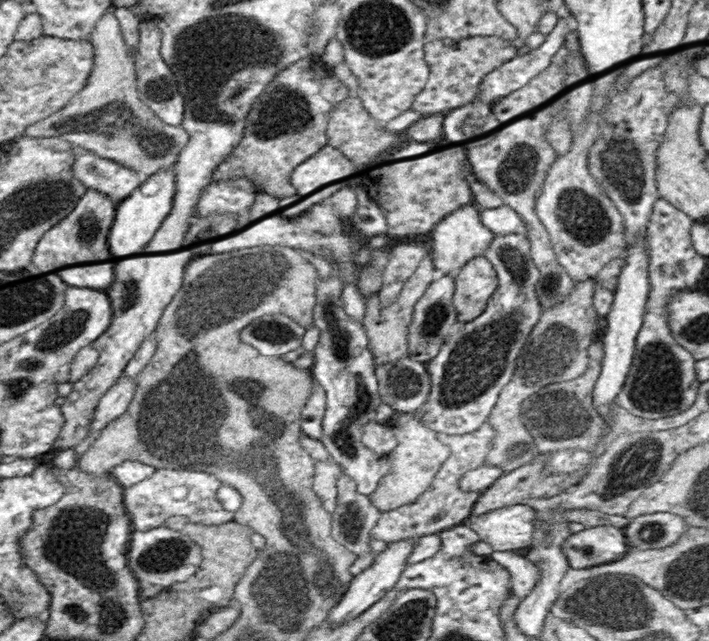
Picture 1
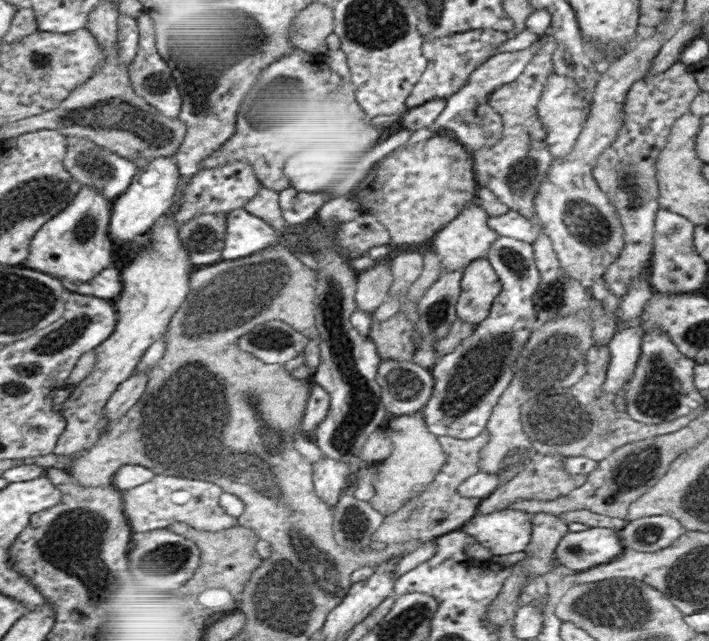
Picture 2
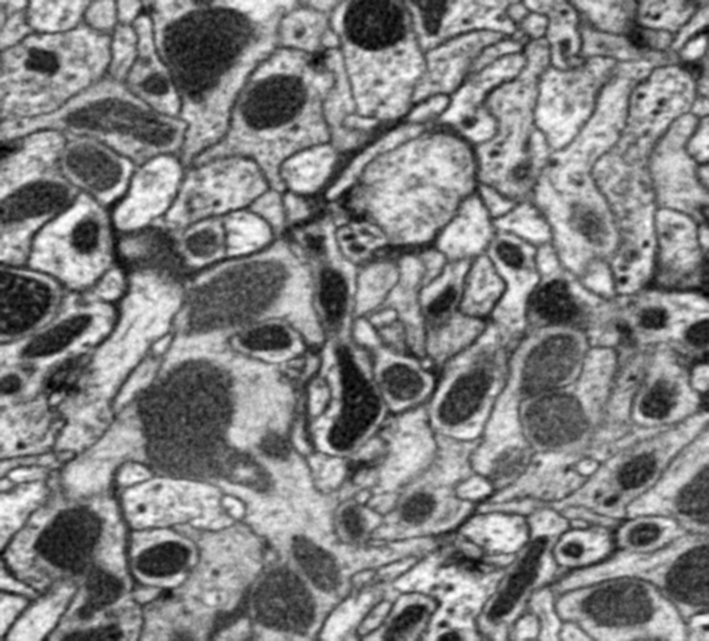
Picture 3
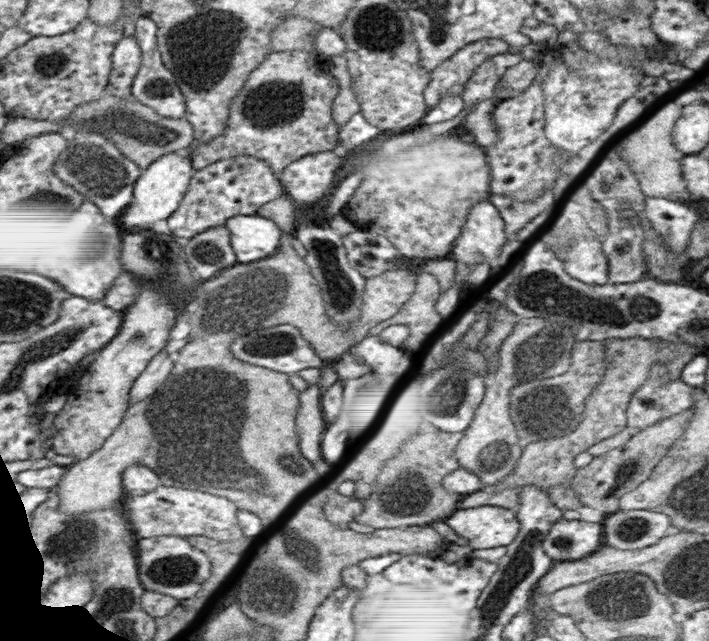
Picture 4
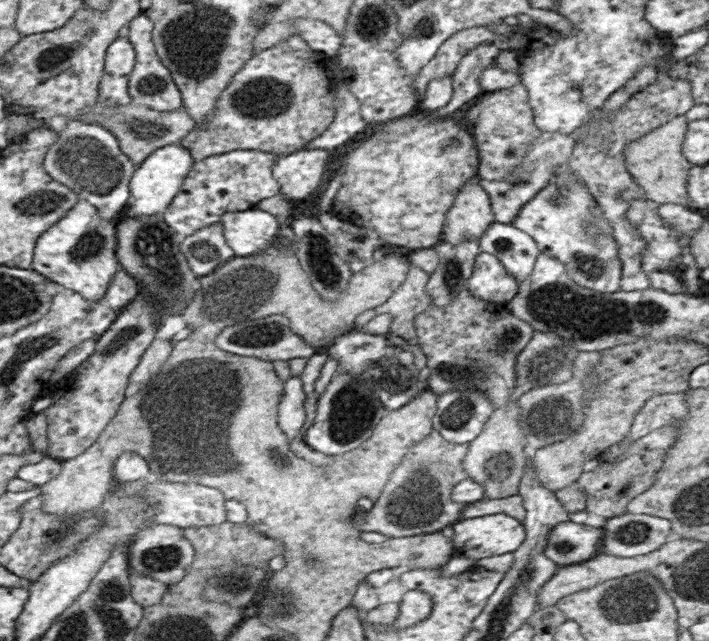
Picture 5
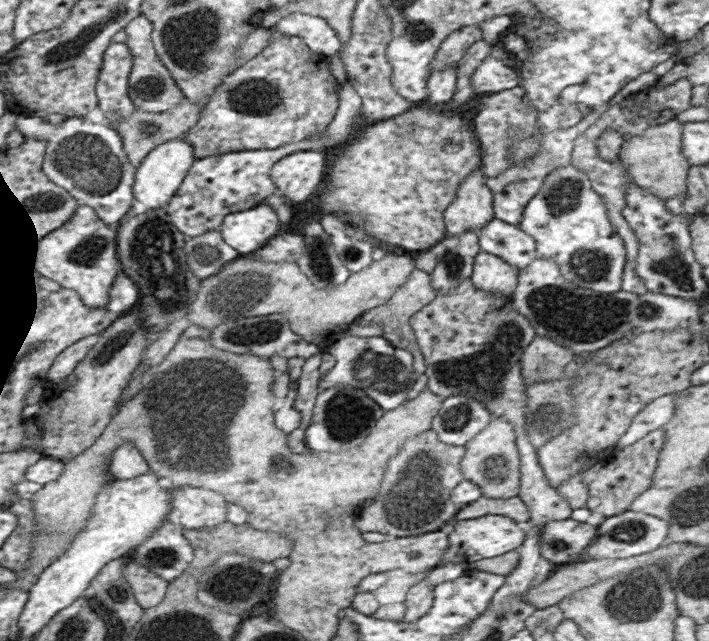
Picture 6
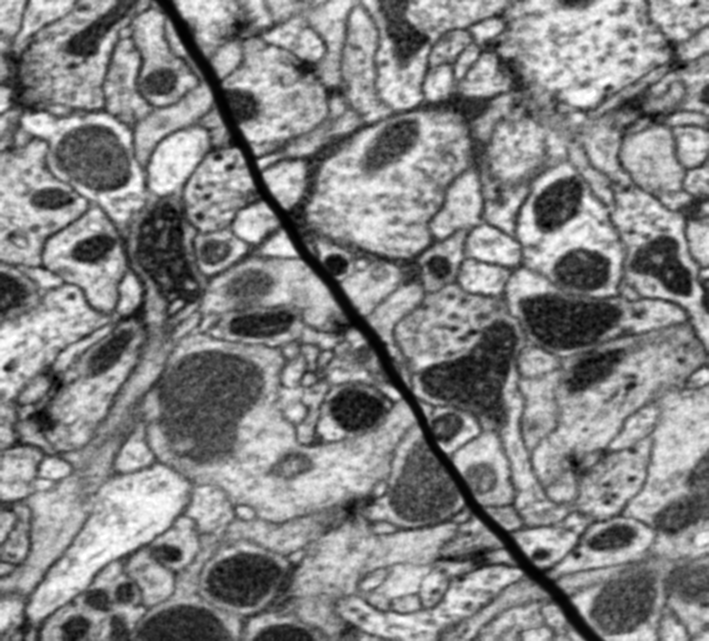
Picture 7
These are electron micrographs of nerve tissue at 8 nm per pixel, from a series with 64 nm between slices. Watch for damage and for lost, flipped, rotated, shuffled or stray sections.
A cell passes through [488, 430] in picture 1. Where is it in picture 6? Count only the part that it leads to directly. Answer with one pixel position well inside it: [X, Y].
[415, 500]

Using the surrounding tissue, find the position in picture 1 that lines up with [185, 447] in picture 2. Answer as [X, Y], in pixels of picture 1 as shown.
[183, 441]

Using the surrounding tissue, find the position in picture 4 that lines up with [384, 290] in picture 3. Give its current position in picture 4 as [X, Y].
[396, 302]

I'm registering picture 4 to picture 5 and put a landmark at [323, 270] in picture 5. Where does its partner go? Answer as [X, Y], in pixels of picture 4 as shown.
[332, 278]

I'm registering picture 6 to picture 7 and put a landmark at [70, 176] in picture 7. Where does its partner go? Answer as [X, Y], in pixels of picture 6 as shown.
[64, 180]

